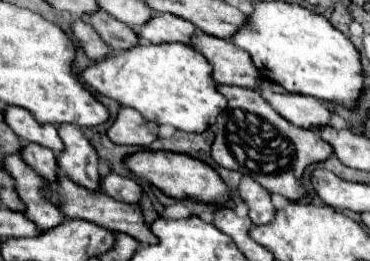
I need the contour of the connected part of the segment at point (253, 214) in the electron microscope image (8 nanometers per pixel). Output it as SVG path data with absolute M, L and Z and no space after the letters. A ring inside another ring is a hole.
M244 176L238 186L238 192L240 192L242 200L250 206L250 218L252 218L252 222L256 222L256 226L272 222L276 208L272 206L270 194L254 178Z

